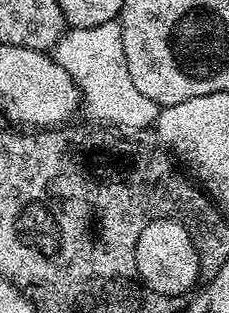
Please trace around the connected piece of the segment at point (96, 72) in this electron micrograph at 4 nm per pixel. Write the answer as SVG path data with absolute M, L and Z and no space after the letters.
M116 20L103 22L90 29L69 27L56 43L54 58L58 66L71 74L86 108L88 104L89 114L96 119L93 121L125 130L148 130L155 125L161 105L150 102L150 98L146 98L146 94L134 86L134 78L130 78L130 70L126 66L126 50L122 50L122 30Z

